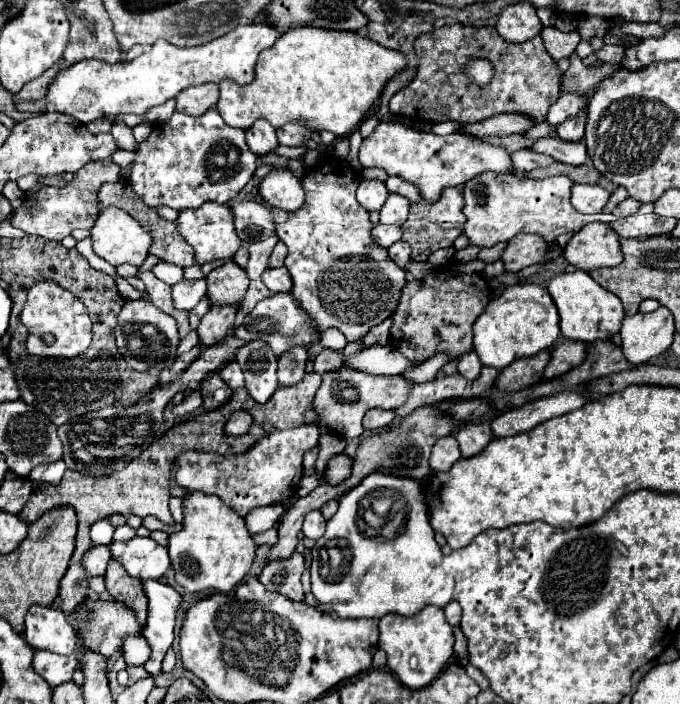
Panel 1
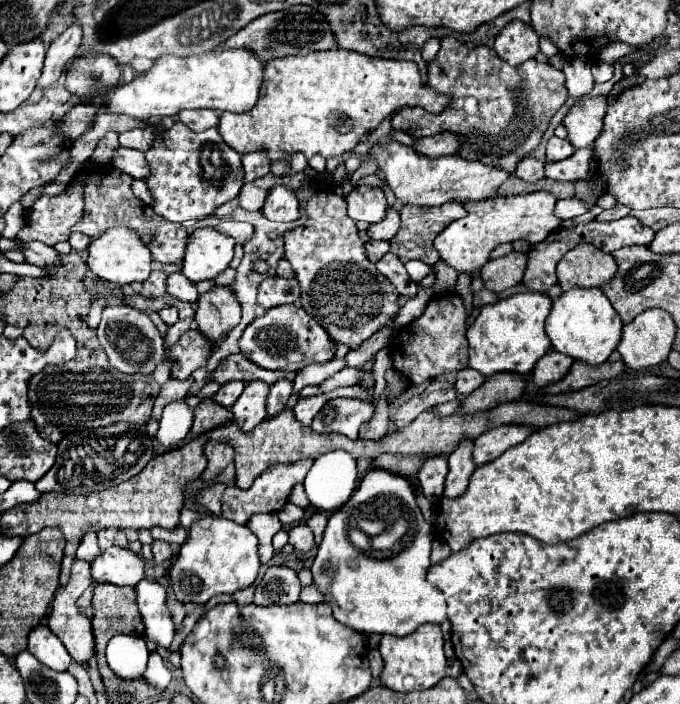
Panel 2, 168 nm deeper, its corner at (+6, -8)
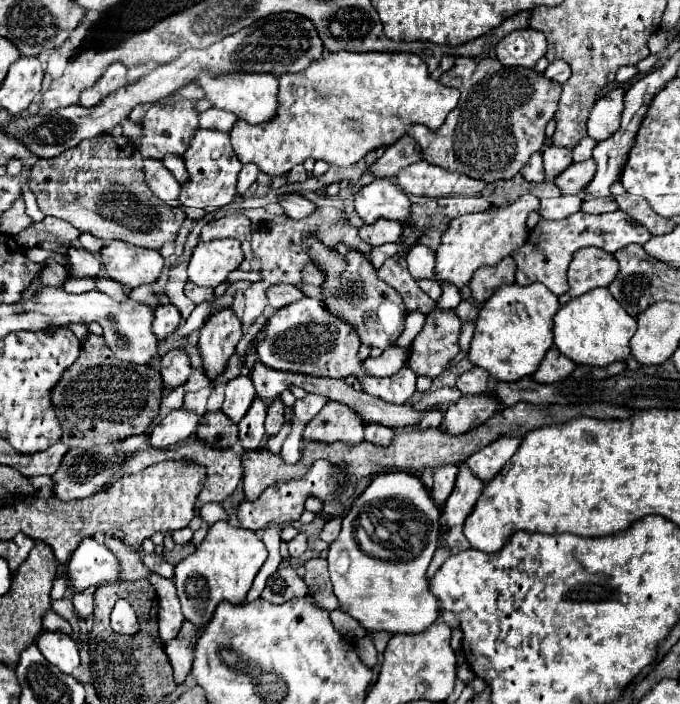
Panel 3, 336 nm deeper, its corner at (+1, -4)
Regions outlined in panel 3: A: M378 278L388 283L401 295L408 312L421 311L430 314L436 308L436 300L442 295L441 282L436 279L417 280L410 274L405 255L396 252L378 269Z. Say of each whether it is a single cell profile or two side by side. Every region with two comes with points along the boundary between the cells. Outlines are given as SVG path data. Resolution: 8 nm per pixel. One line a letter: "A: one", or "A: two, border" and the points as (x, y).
A: two, border (417, 280), (417, 284), (435, 300)

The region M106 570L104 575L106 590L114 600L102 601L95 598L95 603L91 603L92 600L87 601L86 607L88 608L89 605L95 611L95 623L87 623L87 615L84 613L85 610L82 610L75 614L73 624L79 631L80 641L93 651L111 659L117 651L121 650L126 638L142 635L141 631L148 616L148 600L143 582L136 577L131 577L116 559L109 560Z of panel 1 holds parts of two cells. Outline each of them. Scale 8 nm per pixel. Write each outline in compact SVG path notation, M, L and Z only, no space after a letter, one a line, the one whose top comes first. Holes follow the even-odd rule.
M116 559L109 560L106 570L104 582L111 597L114 601L130 607L137 614L138 620L145 624L148 616L148 600L143 582L131 577Z
M97 598L87 601L86 607L95 611L95 623L87 623L87 615L82 610L74 616L74 626L79 631L79 639L95 652L108 659L121 650L124 640L130 636L142 635L144 629L135 611L117 601L102 601Z

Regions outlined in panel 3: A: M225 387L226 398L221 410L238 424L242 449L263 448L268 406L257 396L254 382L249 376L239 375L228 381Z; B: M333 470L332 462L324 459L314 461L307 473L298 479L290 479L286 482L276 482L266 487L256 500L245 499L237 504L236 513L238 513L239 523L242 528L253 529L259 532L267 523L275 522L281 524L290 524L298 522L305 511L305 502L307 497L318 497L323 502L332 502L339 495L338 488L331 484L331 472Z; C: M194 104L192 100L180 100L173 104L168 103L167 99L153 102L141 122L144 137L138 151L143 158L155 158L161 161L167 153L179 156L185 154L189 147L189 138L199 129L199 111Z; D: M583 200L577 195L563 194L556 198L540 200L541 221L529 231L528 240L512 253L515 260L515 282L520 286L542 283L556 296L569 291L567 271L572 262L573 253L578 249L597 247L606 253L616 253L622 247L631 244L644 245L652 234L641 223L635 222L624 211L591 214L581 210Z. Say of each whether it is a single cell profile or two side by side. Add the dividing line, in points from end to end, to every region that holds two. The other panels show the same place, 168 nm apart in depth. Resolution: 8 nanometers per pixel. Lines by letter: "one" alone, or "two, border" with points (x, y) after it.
A: two, border (256, 395), (248, 409), (238, 423)
B: one
C: one
D: two, border (580, 210), (564, 218), (541, 220)

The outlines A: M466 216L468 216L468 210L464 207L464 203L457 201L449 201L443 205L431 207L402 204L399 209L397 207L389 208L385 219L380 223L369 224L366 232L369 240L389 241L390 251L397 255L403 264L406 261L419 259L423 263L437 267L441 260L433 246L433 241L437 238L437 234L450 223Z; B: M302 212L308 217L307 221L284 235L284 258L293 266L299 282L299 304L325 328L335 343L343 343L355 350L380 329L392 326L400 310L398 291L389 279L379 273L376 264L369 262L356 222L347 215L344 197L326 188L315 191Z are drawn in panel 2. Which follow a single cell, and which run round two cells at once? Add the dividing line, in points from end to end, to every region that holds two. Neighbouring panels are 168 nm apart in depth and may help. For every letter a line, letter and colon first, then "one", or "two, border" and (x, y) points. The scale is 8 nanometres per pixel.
A: two, border (399, 209), (399, 227), (390, 241)
B: one

